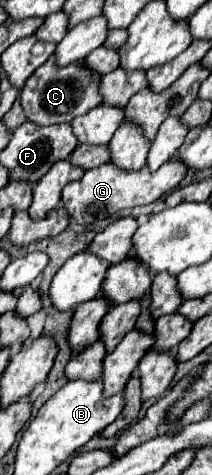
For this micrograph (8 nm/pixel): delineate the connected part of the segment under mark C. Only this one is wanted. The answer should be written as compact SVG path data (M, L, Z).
M55 55L47 59L47 63L27 79L21 91L21 105L29 121L37 125L55 125L55 123L71 123L77 115L87 113L89 109L101 105L99 99L99 73L91 71L85 65L85 59L79 59L67 67L59 67L55 63Z

